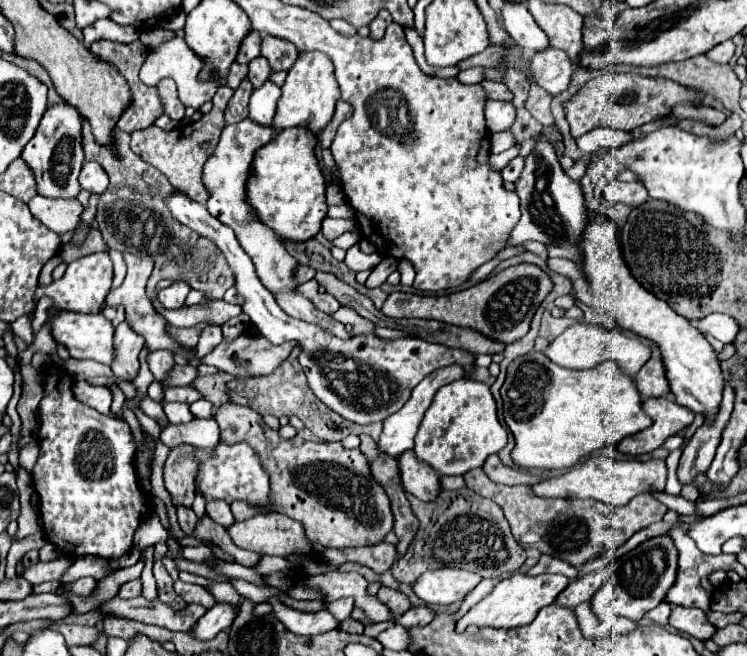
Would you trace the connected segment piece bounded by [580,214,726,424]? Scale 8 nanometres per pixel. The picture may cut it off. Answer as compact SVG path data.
M590 214L590 224L584 230L580 250L584 254L582 270L592 286L594 300L598 302L598 306L608 316L612 316L622 330L630 330L638 336L656 342L662 352L662 360L666 366L666 376L670 380L670 390L674 394L674 400L690 408L692 412L702 414L706 424L714 422L716 410L720 408L722 402L722 390L726 386L726 380L722 376L720 362L710 342L686 318L678 316L664 300L650 294L632 278L620 252L618 228L608 218L600 214Z

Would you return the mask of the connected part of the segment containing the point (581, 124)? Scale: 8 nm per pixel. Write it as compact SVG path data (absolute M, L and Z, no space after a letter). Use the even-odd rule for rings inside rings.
M606 72L592 78L582 90L572 96L566 104L566 118L572 128L572 136L580 138L582 134L606 126L616 130L634 130L646 122L652 122L664 114L668 114L678 102L700 102L700 90L686 88L674 80L666 78L650 78L640 74L622 74L622 72Z

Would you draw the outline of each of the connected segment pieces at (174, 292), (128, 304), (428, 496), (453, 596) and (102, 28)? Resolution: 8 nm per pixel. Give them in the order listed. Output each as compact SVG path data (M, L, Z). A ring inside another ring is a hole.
M174 282L170 288L164 288L158 292L158 300L164 308L176 310L176 308L184 306L188 292L190 292L190 286L186 282Z
M130 252L124 254L124 262L128 266L128 274L122 282L120 288L116 288L114 292L110 292L106 296L106 304L108 306L122 306L124 312L126 312L126 322L130 322L130 328L134 328L134 332L140 332L140 336L144 336L146 340L146 346L150 350L160 350L160 348L166 348L166 350L172 350L172 352L178 352L180 346L174 342L174 338L170 338L166 334L166 320L162 314L158 314L154 310L154 306L150 304L148 296L146 296L146 278L152 274L152 262L148 258L138 258Z
M404 452L398 464L404 490L424 502L434 502L440 492L440 476L430 466L418 462L414 452Z
M440 568L418 576L412 590L426 604L452 604L464 600L480 580L478 574L466 570Z
M110 18L98 20L90 26L86 26L82 32L84 32L86 46L90 46L96 40L110 40L110 42L120 42L120 44L138 40L138 30L134 26L122 26L122 24L112 22Z

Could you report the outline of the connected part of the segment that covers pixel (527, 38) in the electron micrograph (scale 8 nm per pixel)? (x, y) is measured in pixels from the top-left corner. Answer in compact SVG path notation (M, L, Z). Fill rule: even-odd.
M506 2L500 16L502 16L502 24L504 24L504 30L508 32L508 36L526 54L542 52L548 46L546 34L536 24L536 20L528 12L526 4L510 4L510 2Z

